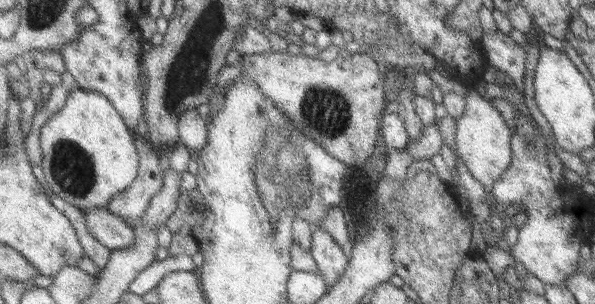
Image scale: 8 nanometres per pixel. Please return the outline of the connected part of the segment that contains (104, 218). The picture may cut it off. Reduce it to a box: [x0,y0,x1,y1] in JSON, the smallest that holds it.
[83,208,133,251]

